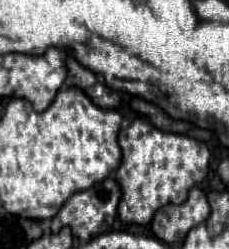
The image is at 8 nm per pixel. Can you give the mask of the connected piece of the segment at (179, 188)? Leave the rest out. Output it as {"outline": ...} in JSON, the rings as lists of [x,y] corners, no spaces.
{"outline":[[[135,119],[127,127],[125,135],[119,139],[119,147],[123,159],[117,169],[117,183],[123,191],[119,203],[119,219],[123,223],[151,223],[157,209],[169,203],[183,203],[189,189],[201,183],[209,171],[209,149],[205,143],[187,135],[159,131],[145,119]]]}

